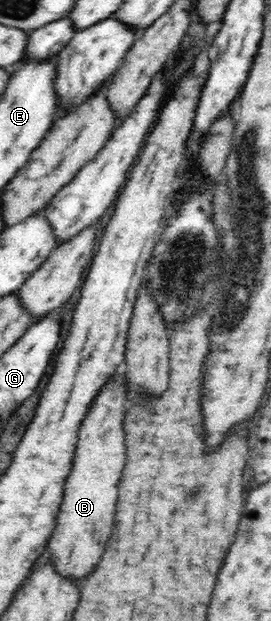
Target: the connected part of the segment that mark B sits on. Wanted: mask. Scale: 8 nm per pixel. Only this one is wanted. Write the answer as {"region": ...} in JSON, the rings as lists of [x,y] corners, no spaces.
{"region":[[[115,374],[102,385],[96,395],[82,426],[78,431],[78,443],[72,459],[71,471],[67,475],[63,501],[57,511],[55,529],[47,541],[51,564],[61,575],[87,577],[101,561],[105,545],[109,541],[117,503],[117,485],[125,467],[125,433],[123,413],[130,397],[125,383]]]}

